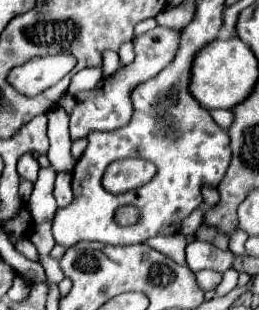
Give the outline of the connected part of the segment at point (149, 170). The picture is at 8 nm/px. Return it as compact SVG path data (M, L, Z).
M126 159L111 163L102 178L103 187L120 194L145 185L155 175L155 165L143 159Z

